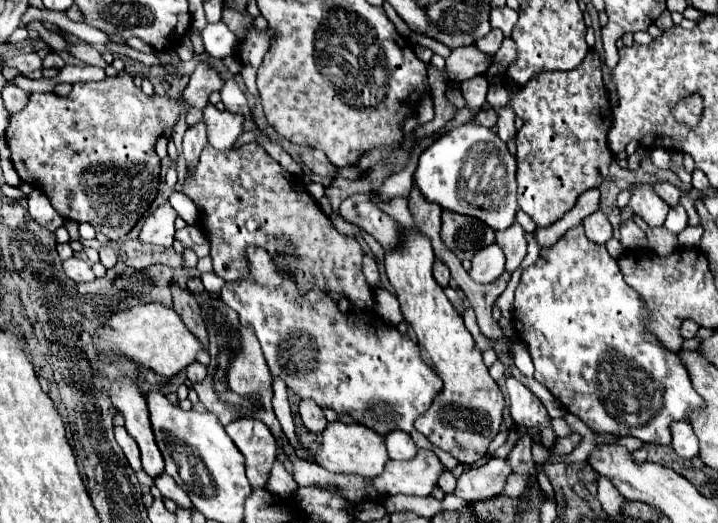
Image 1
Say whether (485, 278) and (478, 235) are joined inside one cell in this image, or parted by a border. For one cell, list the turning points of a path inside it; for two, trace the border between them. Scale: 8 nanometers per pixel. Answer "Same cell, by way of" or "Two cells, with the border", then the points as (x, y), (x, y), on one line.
Two cells, with the border (472, 261), (472, 259), (477, 255), (477, 252), (480, 252), (481, 250), (483, 250), (483, 248), (486, 248), (487, 246), (496, 243)

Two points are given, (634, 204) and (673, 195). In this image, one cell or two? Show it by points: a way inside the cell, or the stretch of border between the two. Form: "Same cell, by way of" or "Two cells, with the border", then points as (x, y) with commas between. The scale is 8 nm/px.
Two cells, with the border (651, 185), (653, 187), (653, 190), (670, 207)

